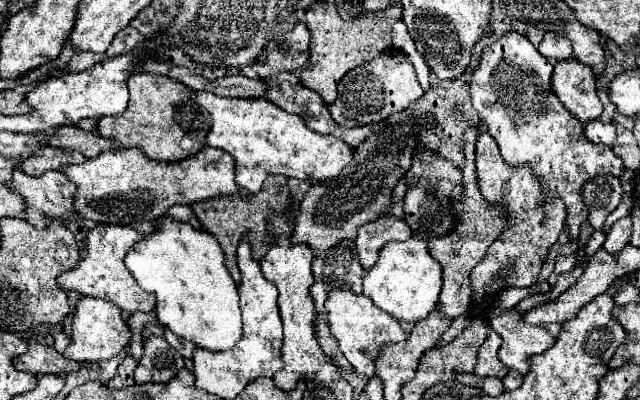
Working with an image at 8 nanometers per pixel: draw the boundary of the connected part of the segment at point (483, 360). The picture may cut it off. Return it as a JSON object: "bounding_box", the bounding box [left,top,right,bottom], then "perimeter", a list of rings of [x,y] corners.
{"bounding_box":[474,330,508,378],"perimeter":[[[490,330],[484,346],[478,350],[478,362],[474,366],[476,376],[496,376],[496,378],[506,376],[508,370],[498,360],[498,346],[500,344],[502,344],[502,338],[498,338],[498,334],[494,330]]]}

